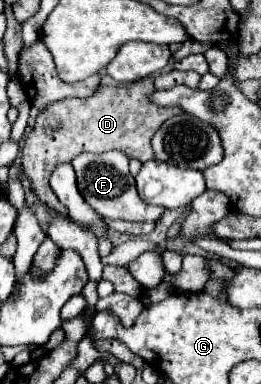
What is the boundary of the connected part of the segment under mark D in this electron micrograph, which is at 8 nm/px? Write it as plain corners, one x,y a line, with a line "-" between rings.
145,77
129,85
99,85
99,89
95,89
95,93
87,99
61,99
43,109
37,115
35,127
25,137
23,145
23,171
37,199
45,205
59,205
59,199
49,189
49,175
53,173
55,165
71,163
75,155
81,155
85,151
103,153
119,149
129,159
137,159
141,163
151,161
151,137
155,135
159,125
163,125
163,121
183,111
181,107
155,105
153,101
149,101
153,93
153,77

